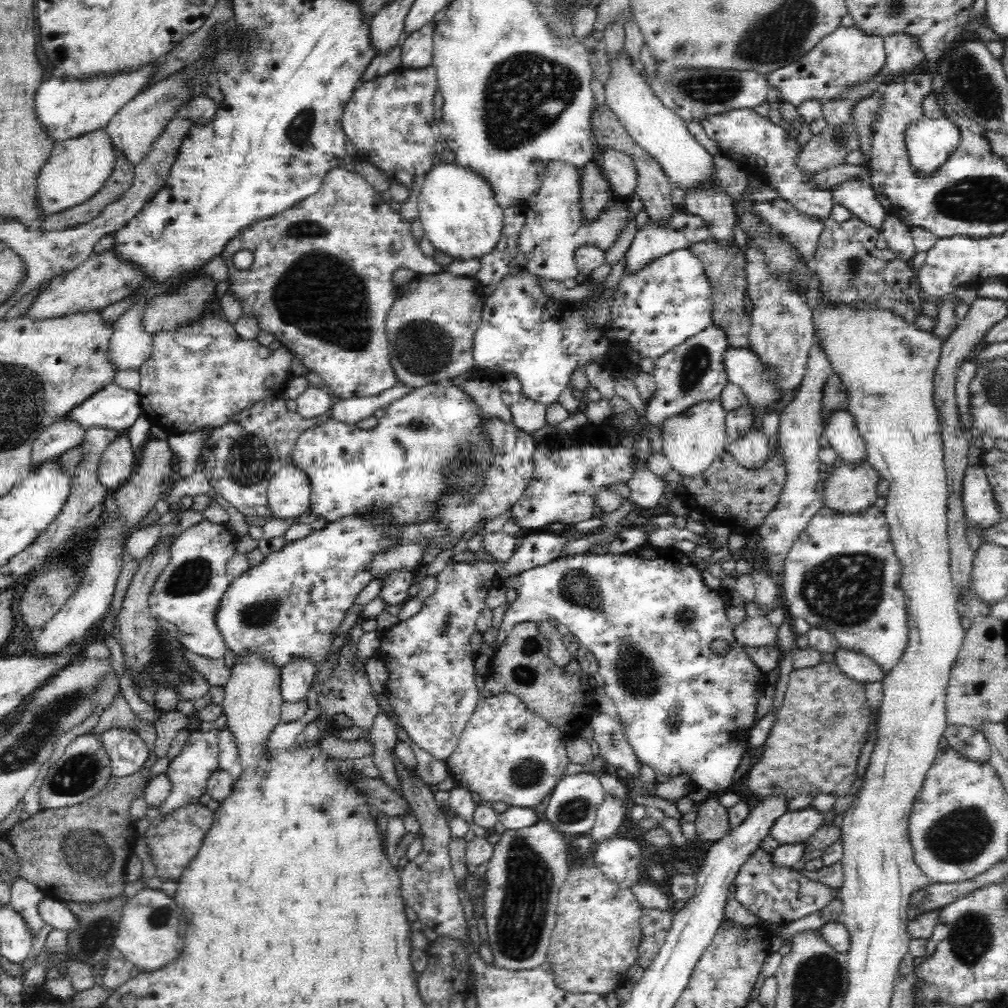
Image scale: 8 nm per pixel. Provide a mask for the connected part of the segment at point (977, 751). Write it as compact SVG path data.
M950 726L945 728L944 736L962 757L968 757L971 761L978 763L988 763L991 756L991 747L982 731L978 731L968 726Z

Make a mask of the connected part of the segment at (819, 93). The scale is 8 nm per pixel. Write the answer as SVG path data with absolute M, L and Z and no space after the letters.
M839 26L823 37L814 48L800 60L786 64L768 74L768 89L780 92L782 102L798 106L806 100L817 100L820 104L831 103L847 97L850 89L857 89L863 82L875 79L885 66L885 48L882 37L867 34L858 28Z

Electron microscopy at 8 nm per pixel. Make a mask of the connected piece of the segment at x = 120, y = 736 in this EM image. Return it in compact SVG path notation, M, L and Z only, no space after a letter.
M111 728L100 737L110 755L113 776L122 778L150 764L145 743L127 728Z

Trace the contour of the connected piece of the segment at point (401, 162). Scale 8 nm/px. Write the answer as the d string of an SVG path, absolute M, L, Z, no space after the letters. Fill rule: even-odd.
M433 65L423 69L406 69L400 66L392 72L367 81L353 90L345 104L341 125L350 141L366 160L387 178L411 188L414 176L427 174L432 160L440 150L430 131L434 119L432 98L437 89Z

